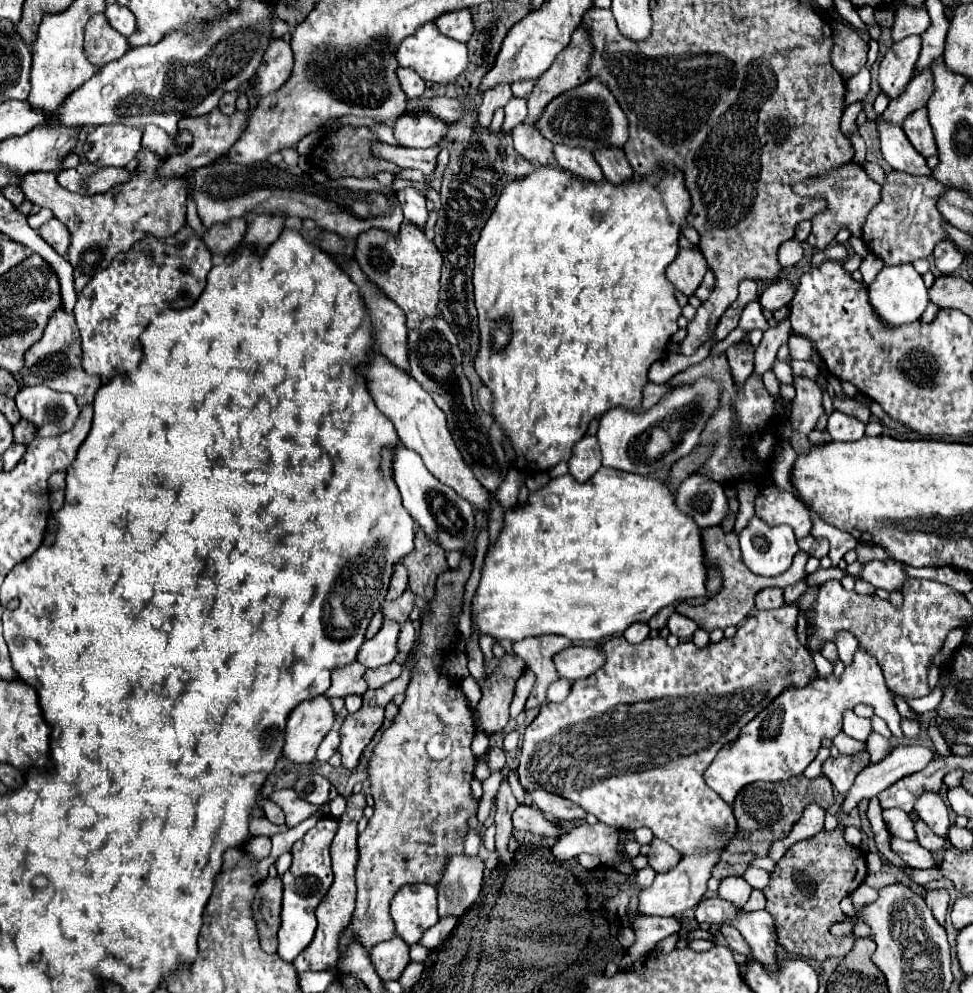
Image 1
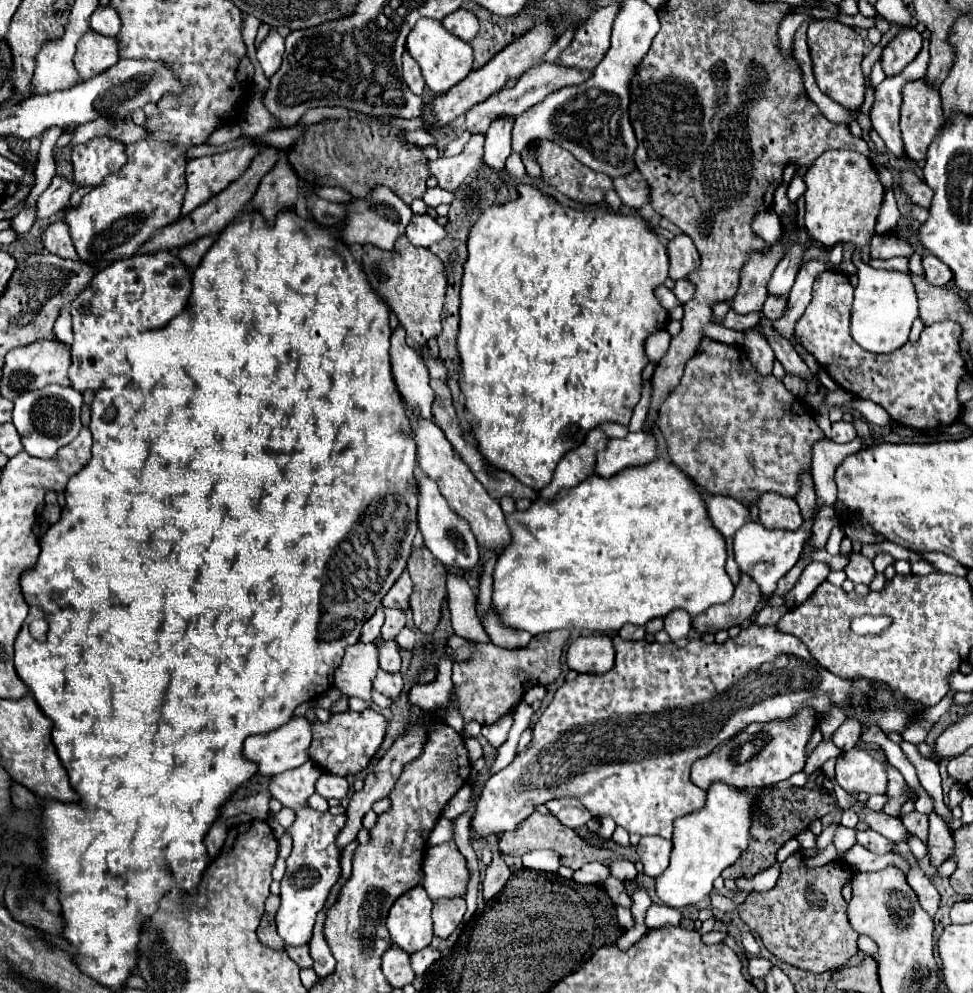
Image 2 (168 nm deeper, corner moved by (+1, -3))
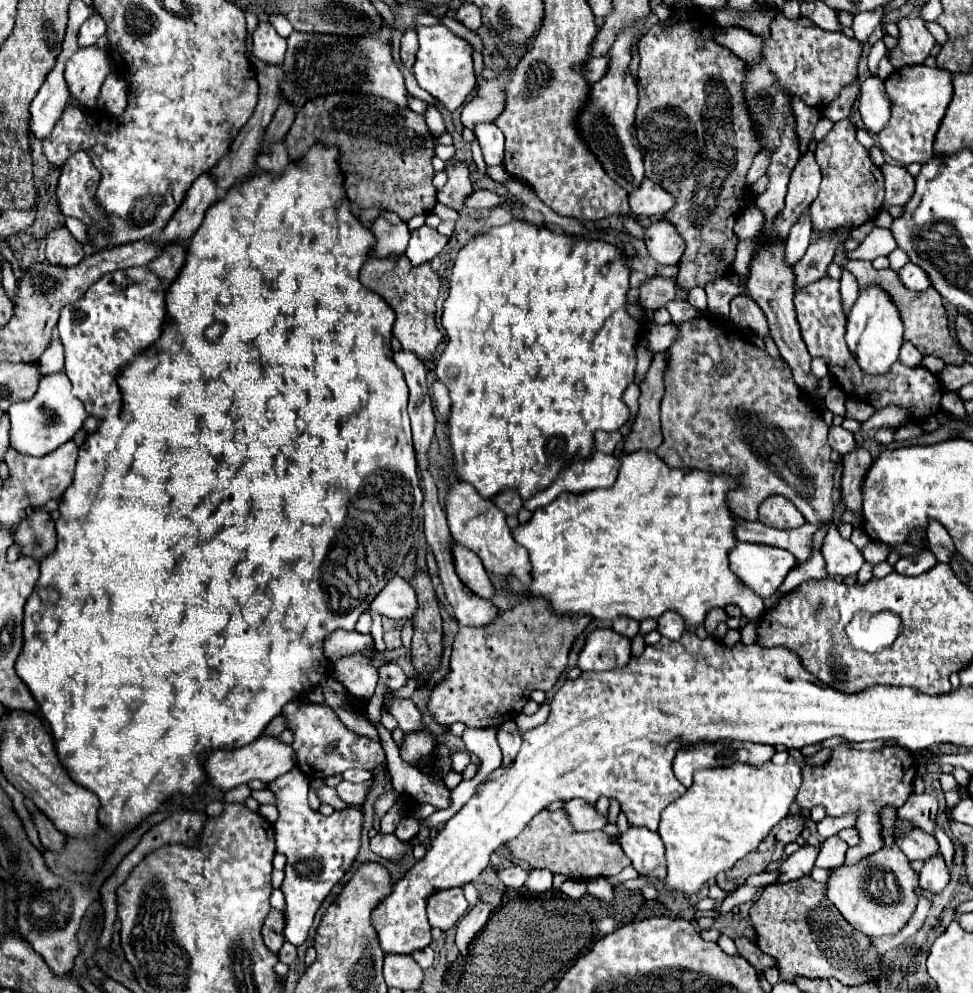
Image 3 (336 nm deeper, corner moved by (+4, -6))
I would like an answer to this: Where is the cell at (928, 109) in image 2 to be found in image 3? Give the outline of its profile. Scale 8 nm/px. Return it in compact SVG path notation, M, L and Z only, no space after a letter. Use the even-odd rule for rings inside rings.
M911 65L911 67L897 69L885 81L885 89L893 105L891 105L891 119L887 127L879 133L881 149L903 167L911 163L921 163L921 165L927 163L933 157L933 141L939 123L953 97L951 73L939 67Z

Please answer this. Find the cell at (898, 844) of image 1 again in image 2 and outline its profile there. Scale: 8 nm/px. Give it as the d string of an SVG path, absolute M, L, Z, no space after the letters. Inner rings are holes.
M856 830L856 842L874 854L888 854L892 850L892 842L888 838L882 838L882 834L874 830L866 830L866 832Z

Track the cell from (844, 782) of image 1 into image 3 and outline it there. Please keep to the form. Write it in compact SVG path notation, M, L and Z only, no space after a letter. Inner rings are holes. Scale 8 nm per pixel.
M911 829L907 833L899 833L895 837L895 843L909 857L909 861L927 859L927 857L931 857L931 853L935 853L939 849L935 837L923 833L921 829Z

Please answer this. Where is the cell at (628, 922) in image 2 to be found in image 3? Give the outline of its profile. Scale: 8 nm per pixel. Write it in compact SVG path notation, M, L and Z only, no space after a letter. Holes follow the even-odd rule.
M603 877L587 879L587 881L585 881L585 885L587 885L587 893L589 893L589 895L597 897L599 901L613 903L613 899L615 899L615 893L613 893L613 885L611 885L607 879L603 879Z

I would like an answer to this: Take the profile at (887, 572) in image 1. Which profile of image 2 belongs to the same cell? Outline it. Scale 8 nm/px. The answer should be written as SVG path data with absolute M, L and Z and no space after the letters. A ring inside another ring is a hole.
M850 552L848 554L848 564L846 564L844 572L846 572L848 580L852 580L854 584L870 584L872 578L876 576L872 560L866 558L860 552Z

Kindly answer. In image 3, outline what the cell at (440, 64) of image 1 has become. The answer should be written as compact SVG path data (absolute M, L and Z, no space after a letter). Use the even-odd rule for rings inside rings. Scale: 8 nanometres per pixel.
M445 25L417 27L417 37L419 37L419 51L413 65L413 75L419 87L431 93L435 99L439 99L449 111L455 111L477 85L477 79L473 73L471 45L465 39L451 33Z

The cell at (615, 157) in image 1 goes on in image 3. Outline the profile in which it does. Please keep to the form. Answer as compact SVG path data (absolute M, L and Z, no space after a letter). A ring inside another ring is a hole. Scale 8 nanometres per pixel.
M645 179L635 191L629 193L629 205L635 215L647 215L647 217L663 217L667 209L675 205L675 199L655 185L651 179Z

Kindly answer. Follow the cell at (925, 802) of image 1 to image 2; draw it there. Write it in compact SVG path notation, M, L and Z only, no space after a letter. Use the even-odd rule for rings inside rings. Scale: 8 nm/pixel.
M930 814L930 834L928 834L928 856L930 856L930 864L932 866L940 866L944 860L950 858L952 850L954 850L954 840L952 834L946 826L946 822L942 818L938 818L938 814Z

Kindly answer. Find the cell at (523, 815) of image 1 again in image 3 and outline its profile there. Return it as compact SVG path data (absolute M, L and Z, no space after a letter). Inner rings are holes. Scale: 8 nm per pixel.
M563 809L559 811L541 811L533 817L533 821L523 829L519 837L505 843L515 859L527 861L533 869L549 869L553 873L561 873L569 879L591 879L591 877L613 877L619 875L627 865L631 865L631 859L625 857L619 843L611 841L609 835L603 831L591 831L591 833L577 833L569 821Z

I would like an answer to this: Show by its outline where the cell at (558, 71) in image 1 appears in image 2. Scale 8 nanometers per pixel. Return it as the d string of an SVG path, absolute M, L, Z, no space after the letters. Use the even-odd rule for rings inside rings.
M612 2L596 10L574 34L572 44L560 54L560 64L582 70L594 70L610 48L612 22L620 10L620 2Z

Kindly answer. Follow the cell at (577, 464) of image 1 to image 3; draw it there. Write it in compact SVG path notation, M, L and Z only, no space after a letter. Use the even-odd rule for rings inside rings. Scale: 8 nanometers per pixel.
M595 431L595 449L601 451L601 453L613 453L619 441L621 441L621 433L619 431L613 431L613 433Z

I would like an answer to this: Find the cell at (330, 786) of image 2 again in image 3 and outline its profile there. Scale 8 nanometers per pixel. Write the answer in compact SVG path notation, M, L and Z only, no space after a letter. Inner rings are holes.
M341 781L337 787L335 787L339 799L343 799L345 803L355 803L355 805L363 805L369 791L371 791L371 783L363 783L363 785L353 785L353 783L347 783L347 781Z

